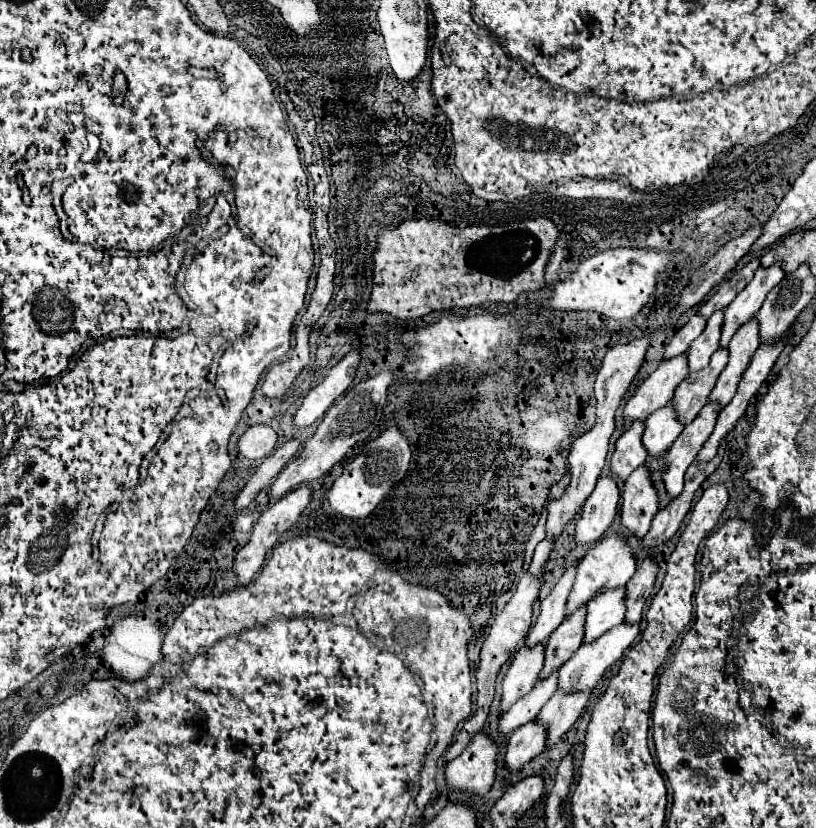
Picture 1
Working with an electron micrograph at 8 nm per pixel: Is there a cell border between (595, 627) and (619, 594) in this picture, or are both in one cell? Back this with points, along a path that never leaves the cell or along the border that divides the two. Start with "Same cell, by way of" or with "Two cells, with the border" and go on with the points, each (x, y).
Same cell, by way of (594, 625)

